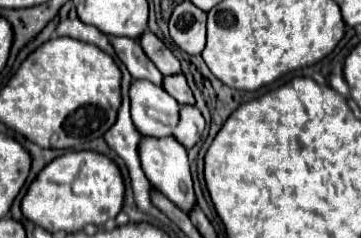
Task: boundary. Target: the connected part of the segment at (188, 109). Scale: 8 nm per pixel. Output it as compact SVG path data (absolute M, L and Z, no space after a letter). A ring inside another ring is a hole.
M181 105L179 123L177 123L177 129L173 131L177 141L183 143L187 149L191 149L201 137L203 129L205 129L205 119L201 111L195 105Z

